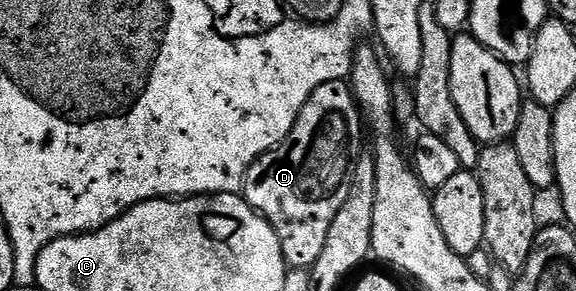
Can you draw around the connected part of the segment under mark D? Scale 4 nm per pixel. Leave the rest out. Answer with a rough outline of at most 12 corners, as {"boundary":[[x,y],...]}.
{"boundary":[[347,82],[324,83],[250,165],[242,197],[311,269],[362,144]]}

